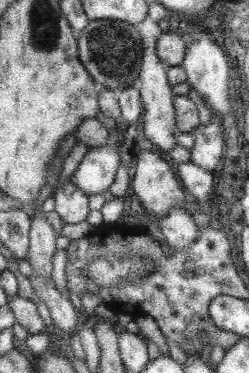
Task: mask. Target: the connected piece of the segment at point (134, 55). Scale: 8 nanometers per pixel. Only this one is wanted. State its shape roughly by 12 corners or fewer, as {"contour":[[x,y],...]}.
{"contour":[[91,20],[78,38],[81,62],[116,92],[138,83],[138,26]]}

